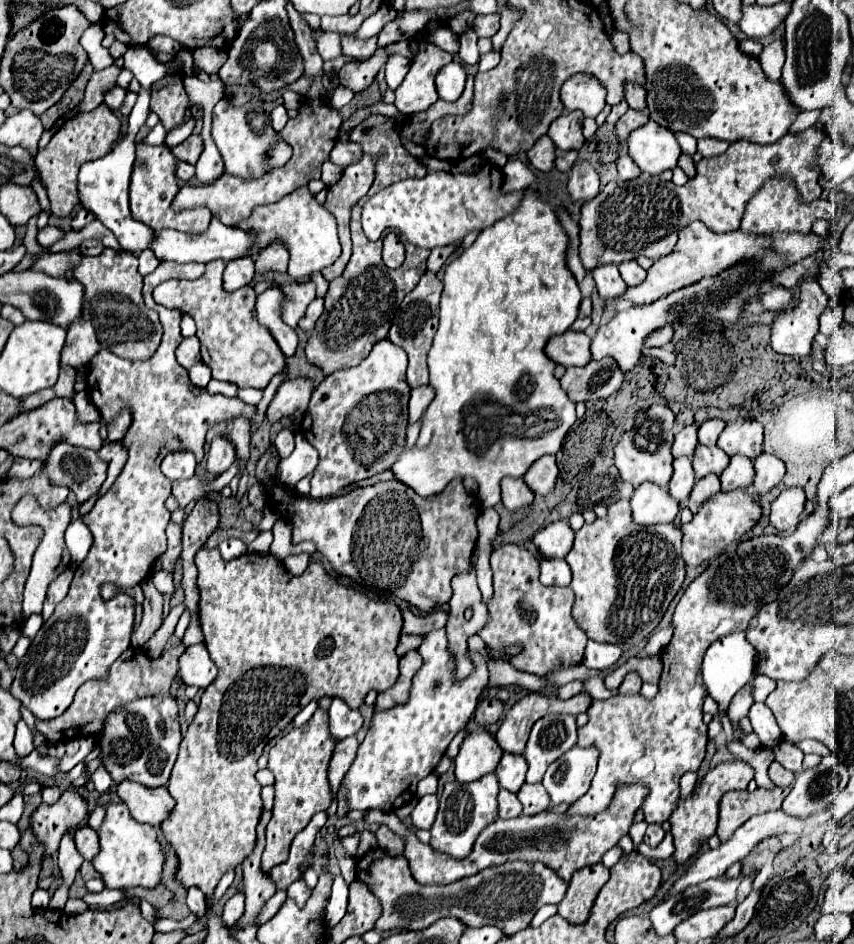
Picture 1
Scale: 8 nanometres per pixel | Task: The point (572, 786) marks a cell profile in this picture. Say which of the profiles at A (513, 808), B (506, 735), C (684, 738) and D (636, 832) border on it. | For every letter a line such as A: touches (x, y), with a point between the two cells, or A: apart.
A: apart
B: apart
C: touches (595, 771)
D: apart

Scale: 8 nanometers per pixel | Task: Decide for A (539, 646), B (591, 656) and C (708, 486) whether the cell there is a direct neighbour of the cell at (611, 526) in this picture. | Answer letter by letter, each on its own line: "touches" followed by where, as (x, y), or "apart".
A: touches (572, 614)
B: touches (604, 642)
C: apart

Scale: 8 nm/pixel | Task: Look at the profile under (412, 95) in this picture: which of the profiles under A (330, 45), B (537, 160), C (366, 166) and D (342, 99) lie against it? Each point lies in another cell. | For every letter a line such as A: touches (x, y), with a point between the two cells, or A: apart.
A: apart
B: apart
C: apart
D: apart

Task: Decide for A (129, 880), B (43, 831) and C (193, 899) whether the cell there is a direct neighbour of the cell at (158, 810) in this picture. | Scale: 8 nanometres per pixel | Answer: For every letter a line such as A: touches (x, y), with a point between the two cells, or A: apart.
A: touches (133, 817)
B: apart
C: apart

